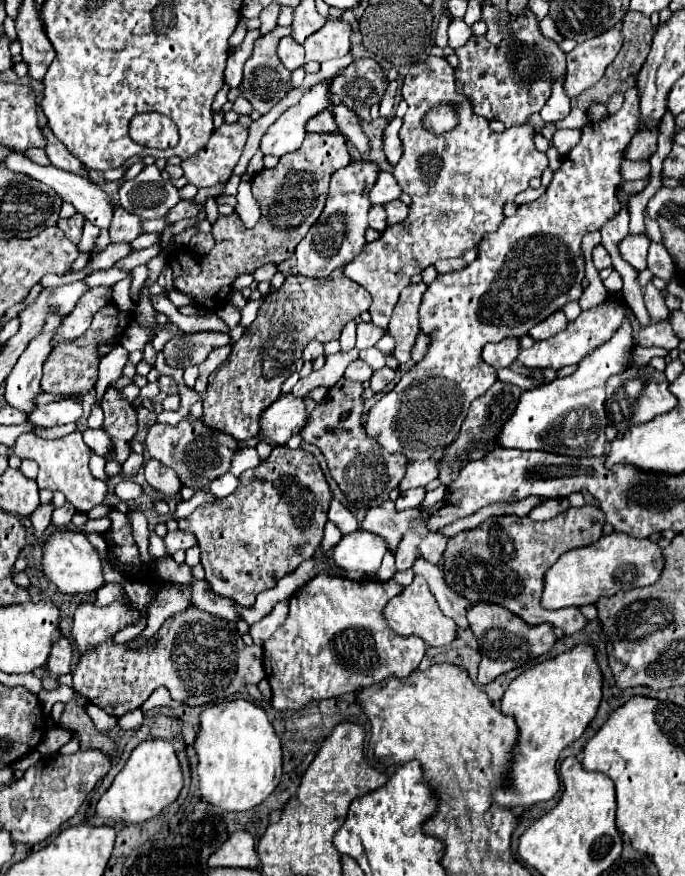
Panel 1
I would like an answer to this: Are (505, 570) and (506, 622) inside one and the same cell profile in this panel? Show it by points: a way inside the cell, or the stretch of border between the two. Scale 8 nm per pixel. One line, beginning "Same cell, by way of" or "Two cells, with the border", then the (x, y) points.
Two cells, with the border (479, 603), (485, 602), (501, 605), (501, 607), (505, 607), (505, 609), (520, 617), (527, 625), (534, 626)

